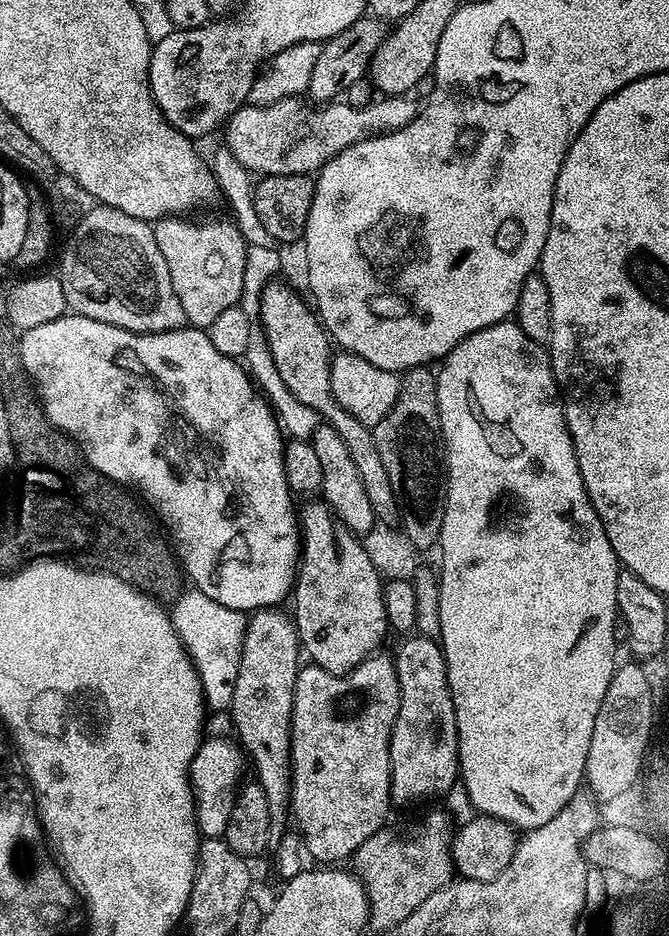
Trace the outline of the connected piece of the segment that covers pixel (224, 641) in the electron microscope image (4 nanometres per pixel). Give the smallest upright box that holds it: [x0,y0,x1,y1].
[170,588,247,711]

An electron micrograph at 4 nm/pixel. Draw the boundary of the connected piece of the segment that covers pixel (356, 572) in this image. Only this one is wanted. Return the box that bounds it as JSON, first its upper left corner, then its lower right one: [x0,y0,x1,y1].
[294,503,390,676]

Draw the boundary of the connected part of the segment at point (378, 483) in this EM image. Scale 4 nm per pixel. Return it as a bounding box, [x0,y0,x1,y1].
[258,278,398,521]

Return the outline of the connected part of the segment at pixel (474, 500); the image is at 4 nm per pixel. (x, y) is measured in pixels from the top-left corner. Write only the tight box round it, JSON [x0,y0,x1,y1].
[436,322,622,830]

